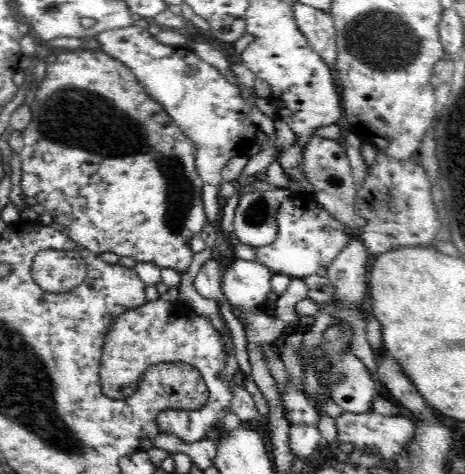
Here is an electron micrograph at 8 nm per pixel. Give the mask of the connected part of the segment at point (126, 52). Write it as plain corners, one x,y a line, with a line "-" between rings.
135,25
106,30
97,34
95,38
101,44
102,51
131,68
133,75
148,95
152,95
152,99
164,107
180,130
196,145
195,165
205,184
220,186
223,181
222,170
228,161
234,156
249,156
247,152
252,148
252,144
256,143
256,132
259,128
252,121
250,107
246,105
243,93
238,85
228,82
216,67
200,59
189,46
162,44
151,32

